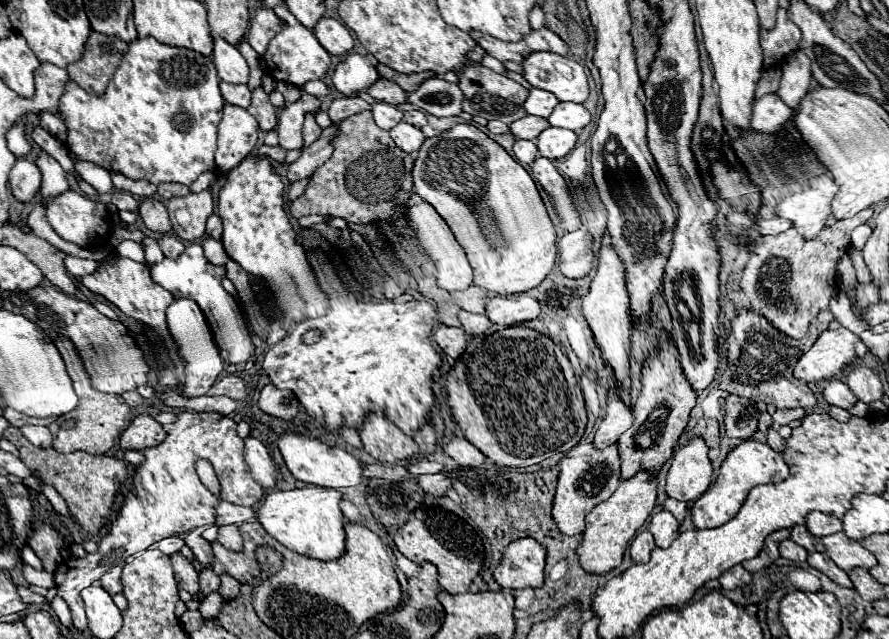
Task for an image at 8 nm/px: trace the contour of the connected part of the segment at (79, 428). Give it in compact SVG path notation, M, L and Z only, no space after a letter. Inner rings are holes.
M59 334L59 336L55 336L53 342L63 356L66 370L69 372L69 376L75 384L75 392L79 396L79 406L75 410L71 410L69 414L55 418L55 422L49 426L49 430L53 434L53 448L57 452L83 450L89 454L105 454L115 444L115 440L121 436L121 432L125 430L129 416L131 416L131 408L125 404L125 400L121 396L103 394L91 386L91 380L89 380L89 374L85 372L83 360L79 358L77 348L69 338Z

